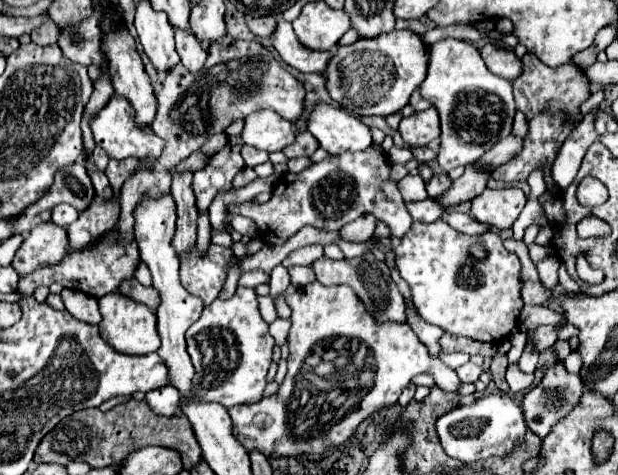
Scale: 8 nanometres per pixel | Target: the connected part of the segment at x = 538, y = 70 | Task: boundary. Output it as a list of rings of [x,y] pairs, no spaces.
[[[527,53],[522,58],[522,63],[522,75],[512,82],[512,88],[518,111],[522,111],[528,119],[528,135],[524,137],[522,151],[516,157],[512,157],[508,163],[504,163],[500,169],[494,169],[490,177],[500,181],[514,181],[514,179],[526,181],[532,171],[542,169],[546,193],[552,195],[558,191],[558,187],[552,181],[550,169],[562,143],[572,133],[572,129],[582,121],[580,105],[590,97],[590,81],[584,75],[584,71],[572,63],[552,69],[532,53]]]

